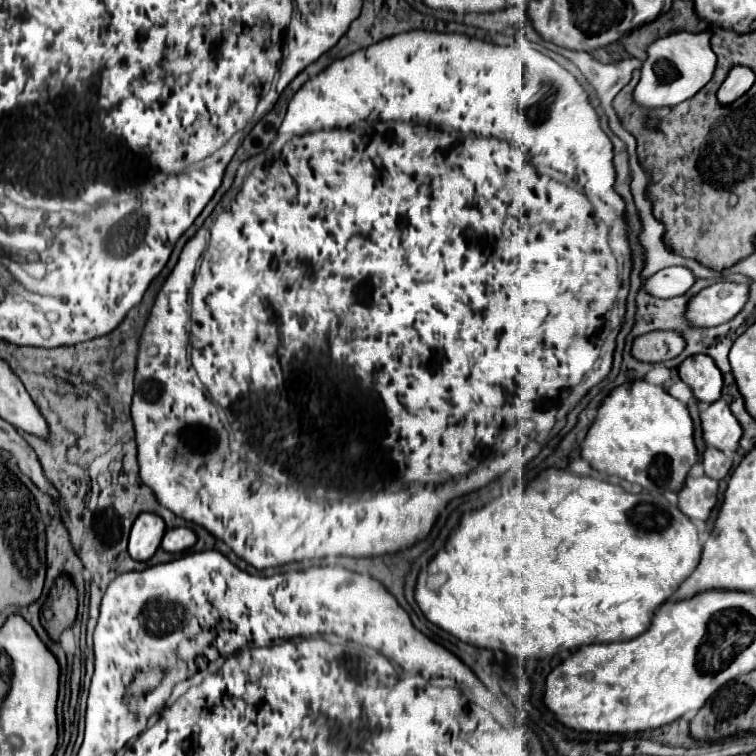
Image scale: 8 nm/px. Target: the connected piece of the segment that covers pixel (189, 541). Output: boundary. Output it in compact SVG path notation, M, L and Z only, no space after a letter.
M173 528L163 536L161 548L167 552L185 552L189 548L193 548L193 544L197 542L197 536L193 530L189 528Z

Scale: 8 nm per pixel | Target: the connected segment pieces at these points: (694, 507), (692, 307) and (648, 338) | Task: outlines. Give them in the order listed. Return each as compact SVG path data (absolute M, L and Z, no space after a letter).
M687 478L679 492L679 510L691 520L707 520L717 504L717 482L713 478Z
M715 282L691 298L687 306L687 320L695 326L719 326L735 318L749 300L749 284Z
M655 330L639 336L633 342L633 356L649 364L671 360L679 356L683 350L685 350L685 338L681 332L673 332L673 330L669 332Z

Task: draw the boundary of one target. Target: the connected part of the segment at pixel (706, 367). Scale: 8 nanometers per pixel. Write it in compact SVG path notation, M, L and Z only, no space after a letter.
M695 354L685 358L679 366L679 378L693 390L693 396L699 402L715 402L721 398L723 374L715 362L705 354Z

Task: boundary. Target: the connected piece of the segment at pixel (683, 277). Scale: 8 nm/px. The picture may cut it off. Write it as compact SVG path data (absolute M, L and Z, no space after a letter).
M671 266L667 270L653 274L645 282L645 290L657 298L675 298L675 296L683 296L695 284L695 280L697 278L689 268Z

